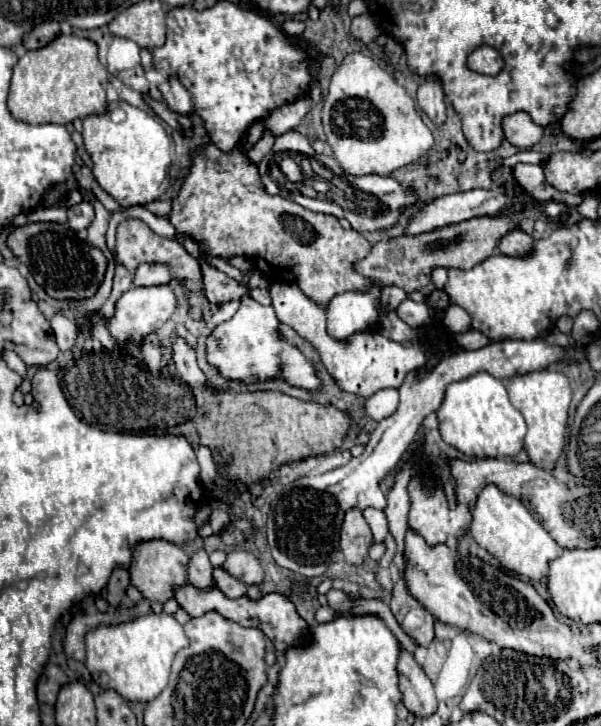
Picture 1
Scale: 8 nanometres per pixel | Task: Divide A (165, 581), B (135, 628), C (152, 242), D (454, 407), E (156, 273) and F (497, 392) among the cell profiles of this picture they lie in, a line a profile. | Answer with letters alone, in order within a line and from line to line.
A
B
C
D F
E

